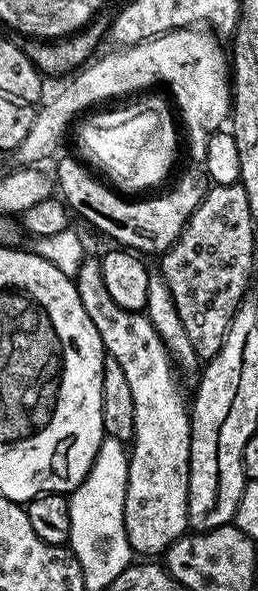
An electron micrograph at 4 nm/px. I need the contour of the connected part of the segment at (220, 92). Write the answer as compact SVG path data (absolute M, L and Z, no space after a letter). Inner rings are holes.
M181 27L178 31L168 31L141 43L113 49L117 51L110 55L102 54L94 58L66 82L70 83L49 104L46 102L37 111L31 133L27 133L23 145L17 147L16 162L21 165L41 165L44 159L52 160L69 131L69 122L80 111L104 99L117 99L120 95L141 91L152 83L166 83L169 86L175 107L177 102L180 122L184 130L185 127L189 130L189 151L197 161L204 160L210 135L222 130L231 115L231 59L226 44L224 47L220 42L224 43L212 30Z

